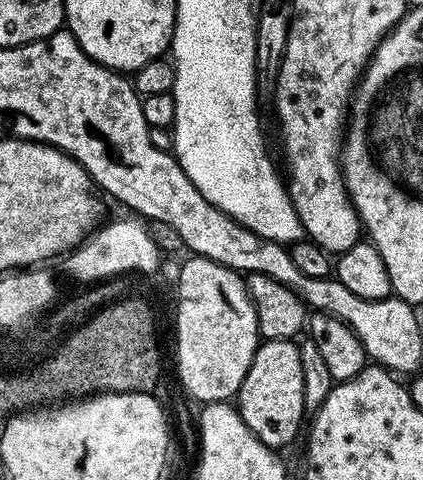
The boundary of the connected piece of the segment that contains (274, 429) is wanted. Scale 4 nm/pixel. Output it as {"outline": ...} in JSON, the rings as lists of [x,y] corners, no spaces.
{"outline":[[[267,339],[259,342],[256,353],[252,357],[252,365],[248,369],[248,373],[244,377],[244,381],[238,390],[236,396],[236,406],[238,412],[240,413],[240,417],[244,421],[244,425],[248,425],[248,429],[252,429],[252,433],[256,433],[256,437],[260,437],[260,441],[264,441],[264,445],[268,445],[269,447],[273,447],[275,449],[283,449],[282,447],[288,446],[289,443],[297,437],[298,430],[300,430],[301,427],[303,430],[304,427],[304,419],[302,423],[302,415],[304,416],[306,406],[304,405],[304,369],[300,369],[300,349],[298,348],[298,343],[295,342],[294,339]]]}

